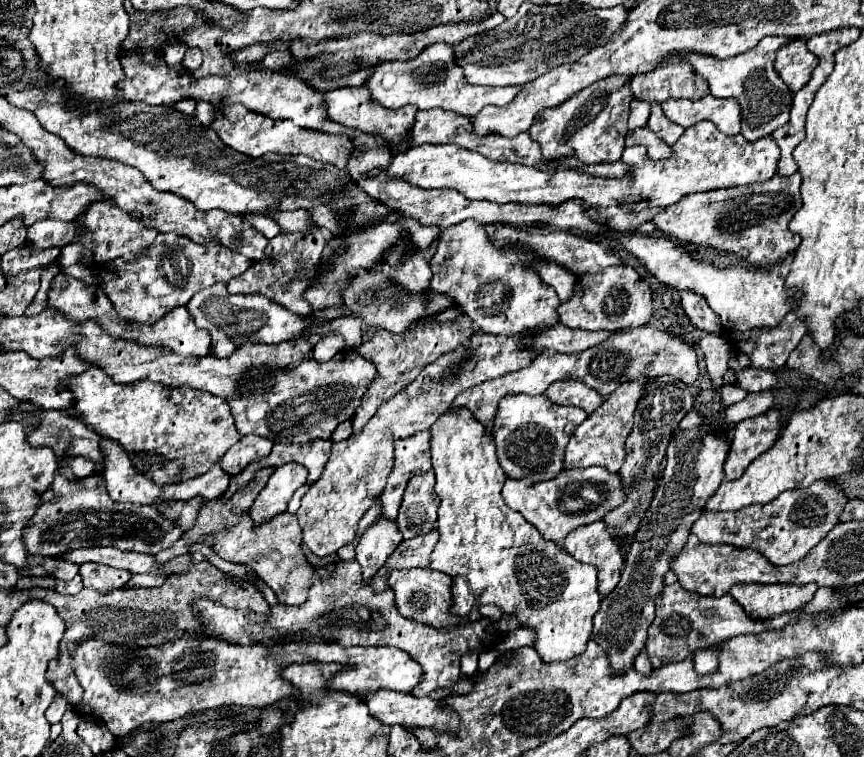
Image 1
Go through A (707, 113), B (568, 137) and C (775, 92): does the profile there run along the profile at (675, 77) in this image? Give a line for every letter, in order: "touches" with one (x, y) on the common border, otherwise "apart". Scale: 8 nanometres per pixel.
A: touches (684, 98)
B: touches (632, 92)
C: touches (692, 72)

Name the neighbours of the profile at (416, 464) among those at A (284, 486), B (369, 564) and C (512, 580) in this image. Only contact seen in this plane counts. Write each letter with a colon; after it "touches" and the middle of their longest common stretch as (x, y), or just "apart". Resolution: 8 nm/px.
A: apart
B: touches (386, 519)
C: touches (429, 450)

